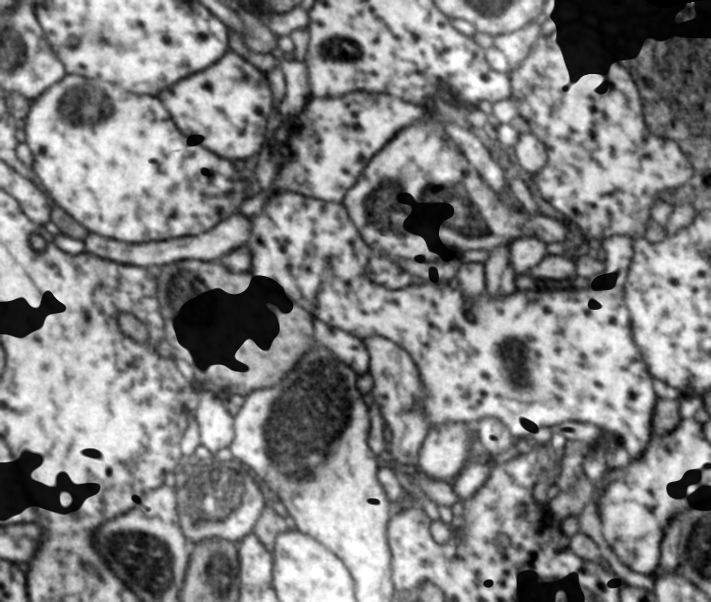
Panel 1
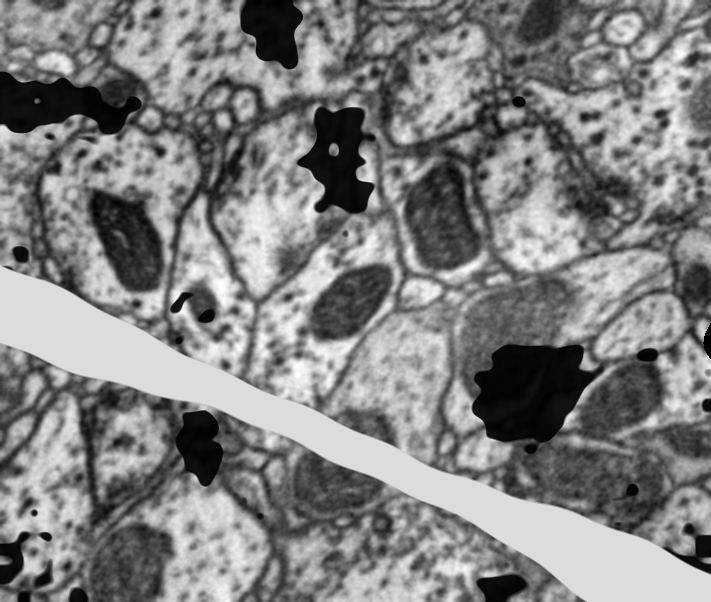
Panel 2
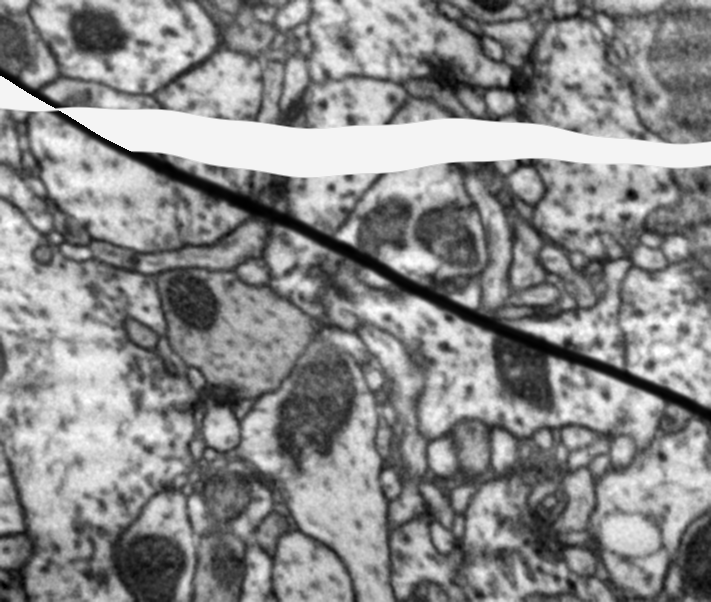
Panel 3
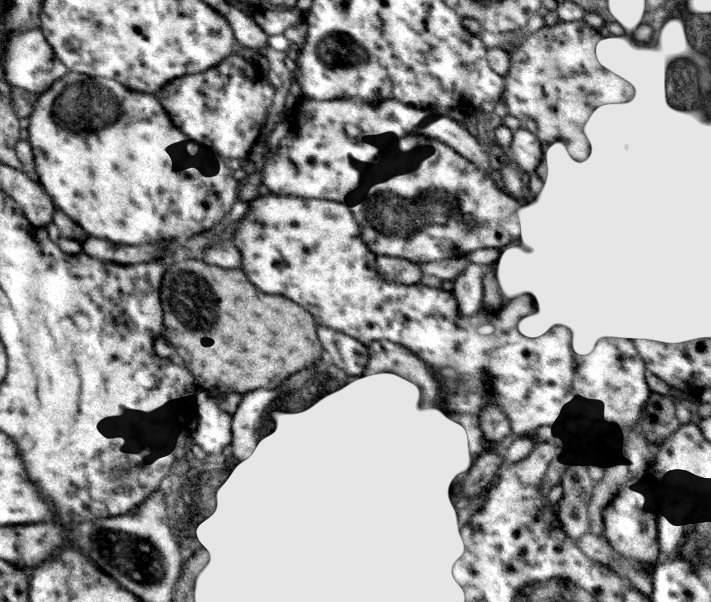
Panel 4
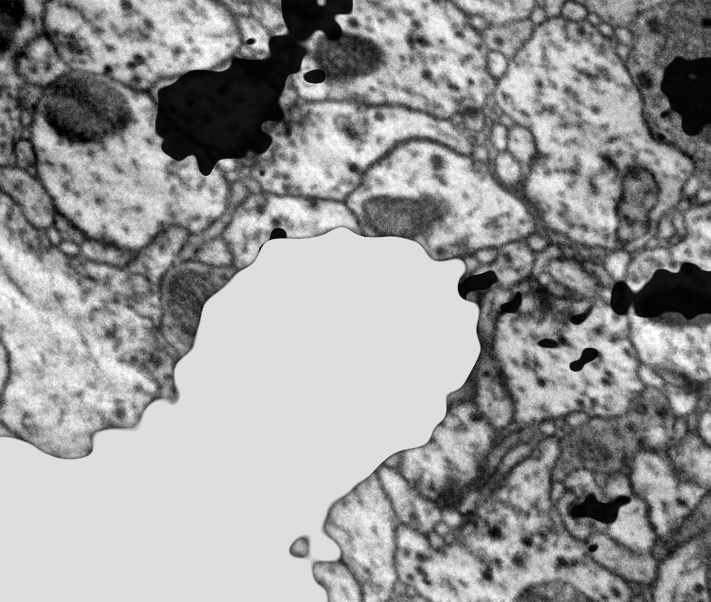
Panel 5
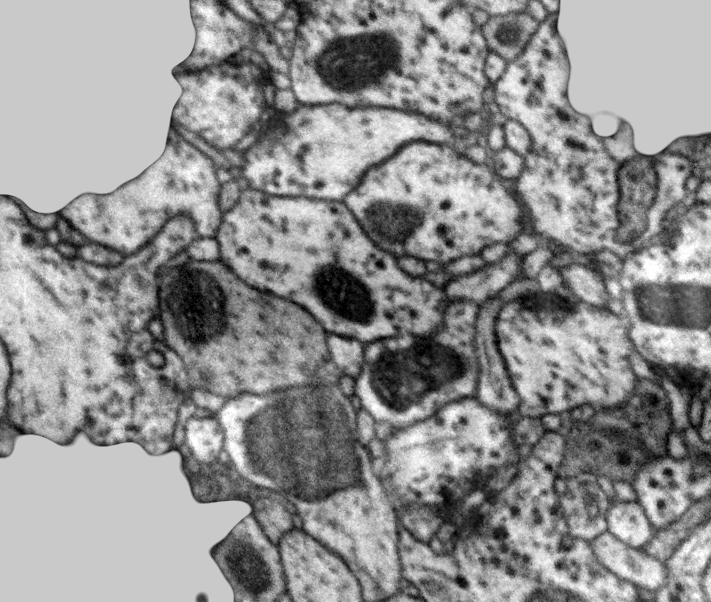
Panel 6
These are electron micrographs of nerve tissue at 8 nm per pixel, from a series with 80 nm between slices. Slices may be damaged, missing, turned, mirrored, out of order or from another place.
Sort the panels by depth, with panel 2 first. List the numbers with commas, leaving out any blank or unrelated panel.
2, 6, 5, 4, 1, 3

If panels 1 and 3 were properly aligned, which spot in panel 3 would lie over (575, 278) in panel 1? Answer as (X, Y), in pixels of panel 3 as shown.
(567, 306)

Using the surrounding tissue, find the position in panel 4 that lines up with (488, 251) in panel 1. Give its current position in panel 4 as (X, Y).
(488, 251)

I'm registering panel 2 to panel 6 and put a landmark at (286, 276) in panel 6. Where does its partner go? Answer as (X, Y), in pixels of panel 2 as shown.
(328, 355)

